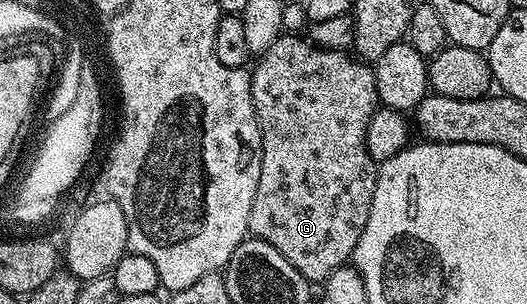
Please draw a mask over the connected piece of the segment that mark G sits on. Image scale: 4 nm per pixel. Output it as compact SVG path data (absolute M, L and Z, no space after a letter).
M281 35L275 42L271 42L271 46L267 46L265 52L256 57L257 65L255 65L255 60L251 68L249 78L251 98L255 106L257 125L261 131L261 169L259 170L259 186L255 186L255 202L251 202L249 231L256 239L271 242L271 246L275 246L275 250L279 250L279 254L283 254L283 258L287 258L287 262L291 262L291 266L295 266L295 270L299 270L299 274L303 274L305 280L324 282L328 280L332 272L350 263L359 238L363 234L363 226L367 226L367 214L371 214L371 198L375 198L375 182L379 164L367 150L367 126L373 115L377 113L379 101L375 74L366 61L354 58L348 51L336 52L318 48L312 40L304 35L301 36Z

